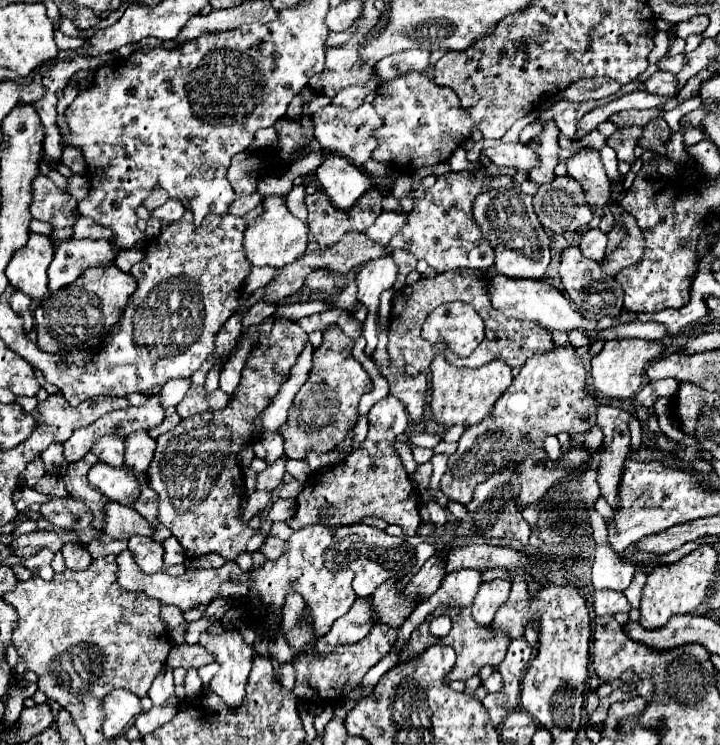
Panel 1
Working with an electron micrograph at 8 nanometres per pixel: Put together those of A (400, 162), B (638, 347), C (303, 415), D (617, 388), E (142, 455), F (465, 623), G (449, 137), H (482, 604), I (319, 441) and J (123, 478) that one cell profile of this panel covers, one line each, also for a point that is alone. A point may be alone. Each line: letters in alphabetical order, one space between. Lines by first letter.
A G
B D
C I
E
F
H
J

